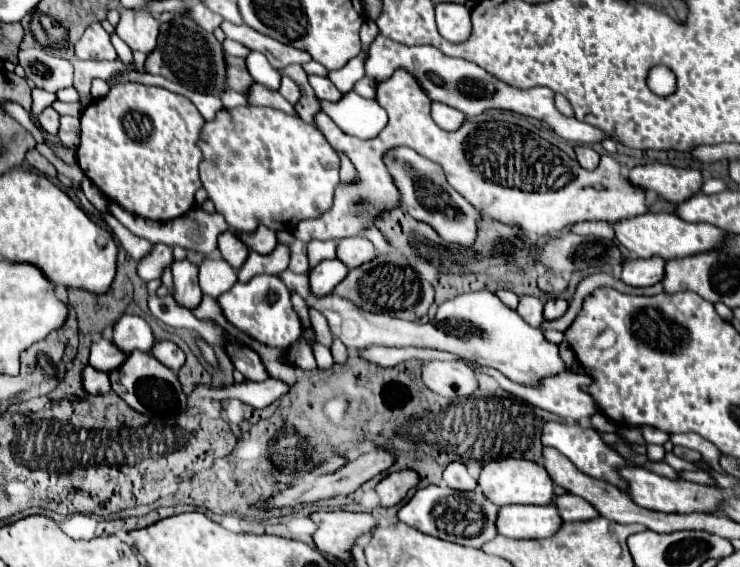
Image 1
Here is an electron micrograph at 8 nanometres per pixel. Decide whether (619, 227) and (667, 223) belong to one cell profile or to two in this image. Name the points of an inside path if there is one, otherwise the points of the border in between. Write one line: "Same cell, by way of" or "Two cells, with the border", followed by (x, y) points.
Same cell, by way of (643, 221)

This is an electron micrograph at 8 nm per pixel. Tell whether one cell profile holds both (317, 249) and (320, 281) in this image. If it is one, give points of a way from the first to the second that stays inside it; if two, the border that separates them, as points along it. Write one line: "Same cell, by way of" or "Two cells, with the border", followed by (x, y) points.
Two cells, with the border (311, 268), (317, 266), (320, 262), (322, 262), (322, 260), (337, 258)

